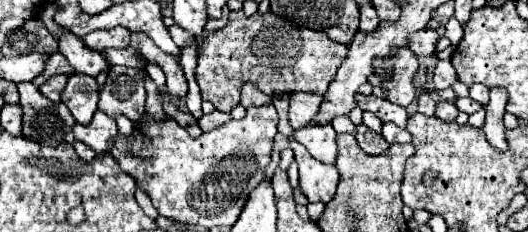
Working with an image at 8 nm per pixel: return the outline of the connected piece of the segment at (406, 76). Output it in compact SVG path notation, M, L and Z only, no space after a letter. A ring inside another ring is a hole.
M404 47L402 51L394 51L390 59L378 59L374 73L380 77L380 85L388 101L398 103L402 107L408 107L414 101L416 89L412 85L412 77L416 69L418 59L408 47ZM388 73L392 73L390 79L386 77Z

